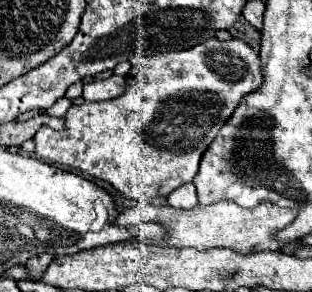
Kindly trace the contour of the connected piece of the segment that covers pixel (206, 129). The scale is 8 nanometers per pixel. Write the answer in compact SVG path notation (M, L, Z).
M210 38L188 50L132 56L129 62L131 69L126 78L126 92L104 102L84 102L80 106L72 104L64 116L66 130L56 132L44 126L36 132L36 158L78 168L92 178L112 184L124 198L152 200L156 196L168 196L178 186L192 182L198 172L200 158L216 138L218 128L226 124L240 100L254 92L264 78L258 54L240 38L230 38L226 42Z

